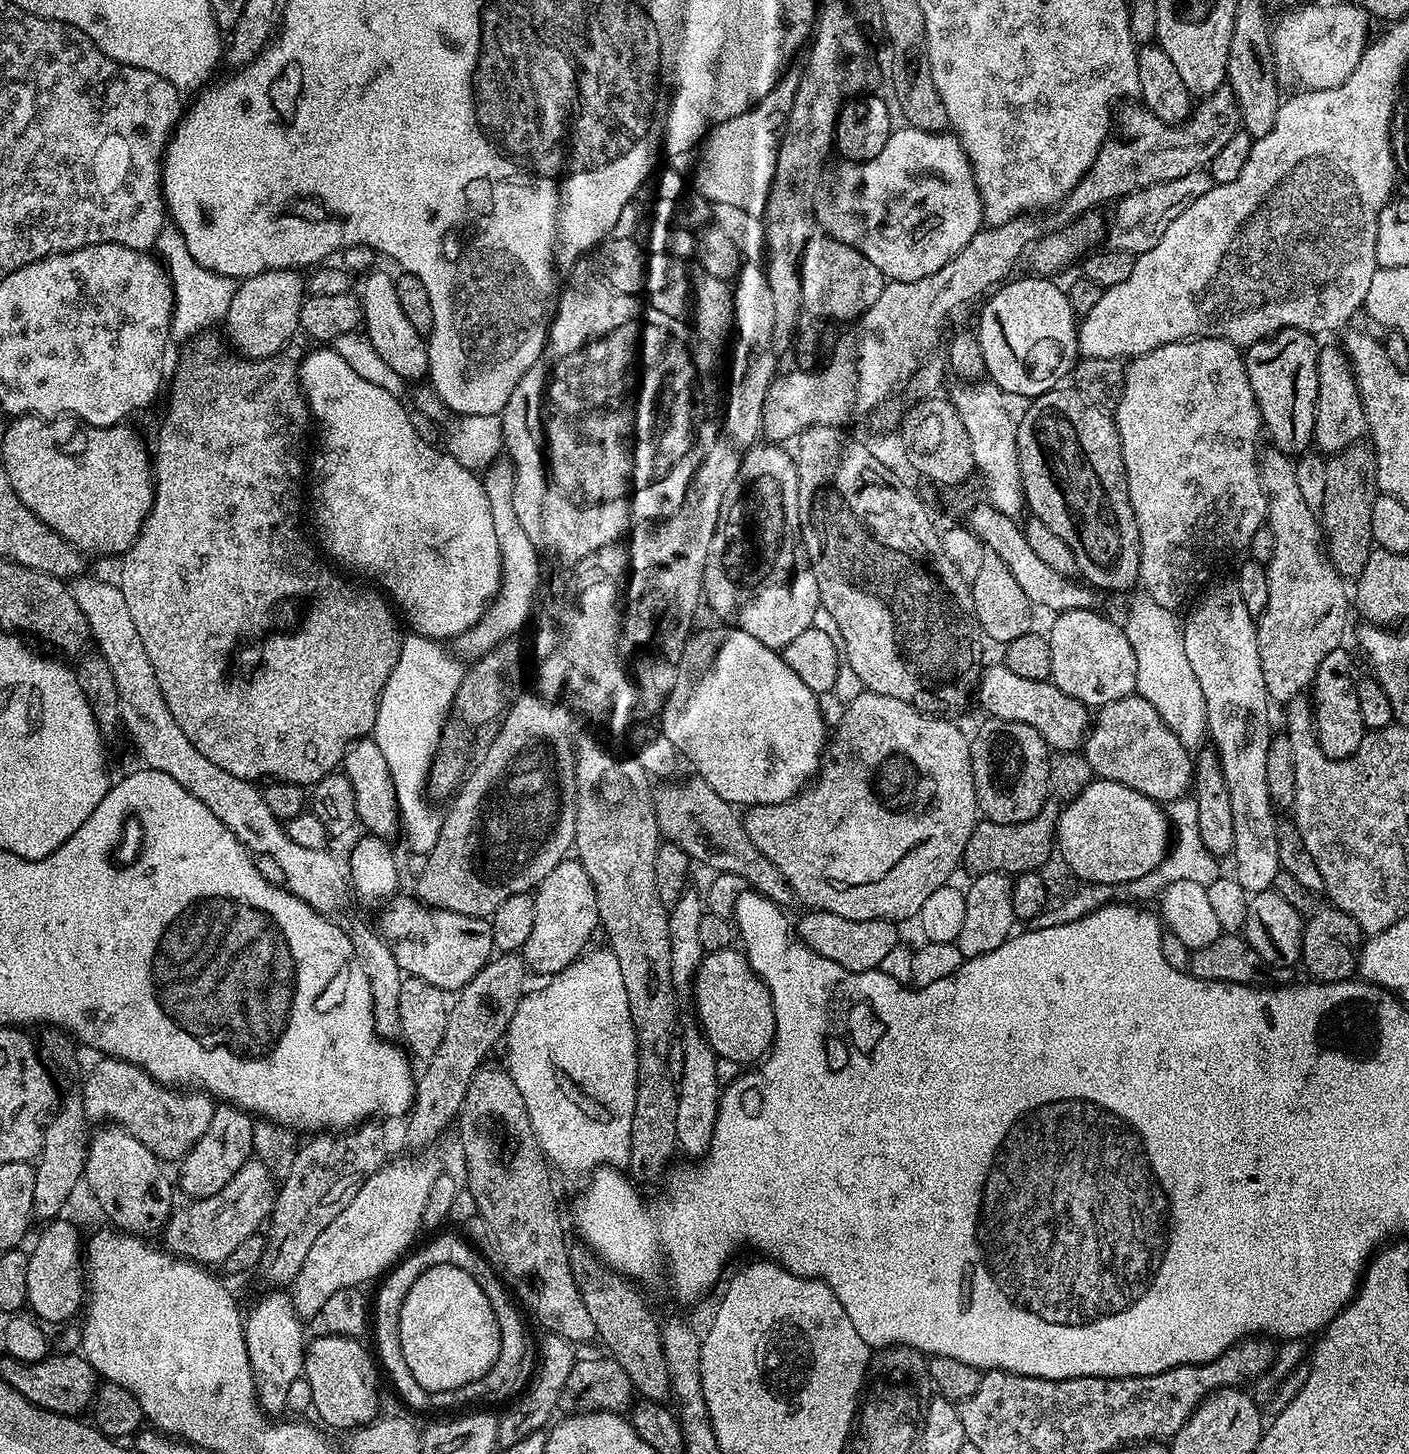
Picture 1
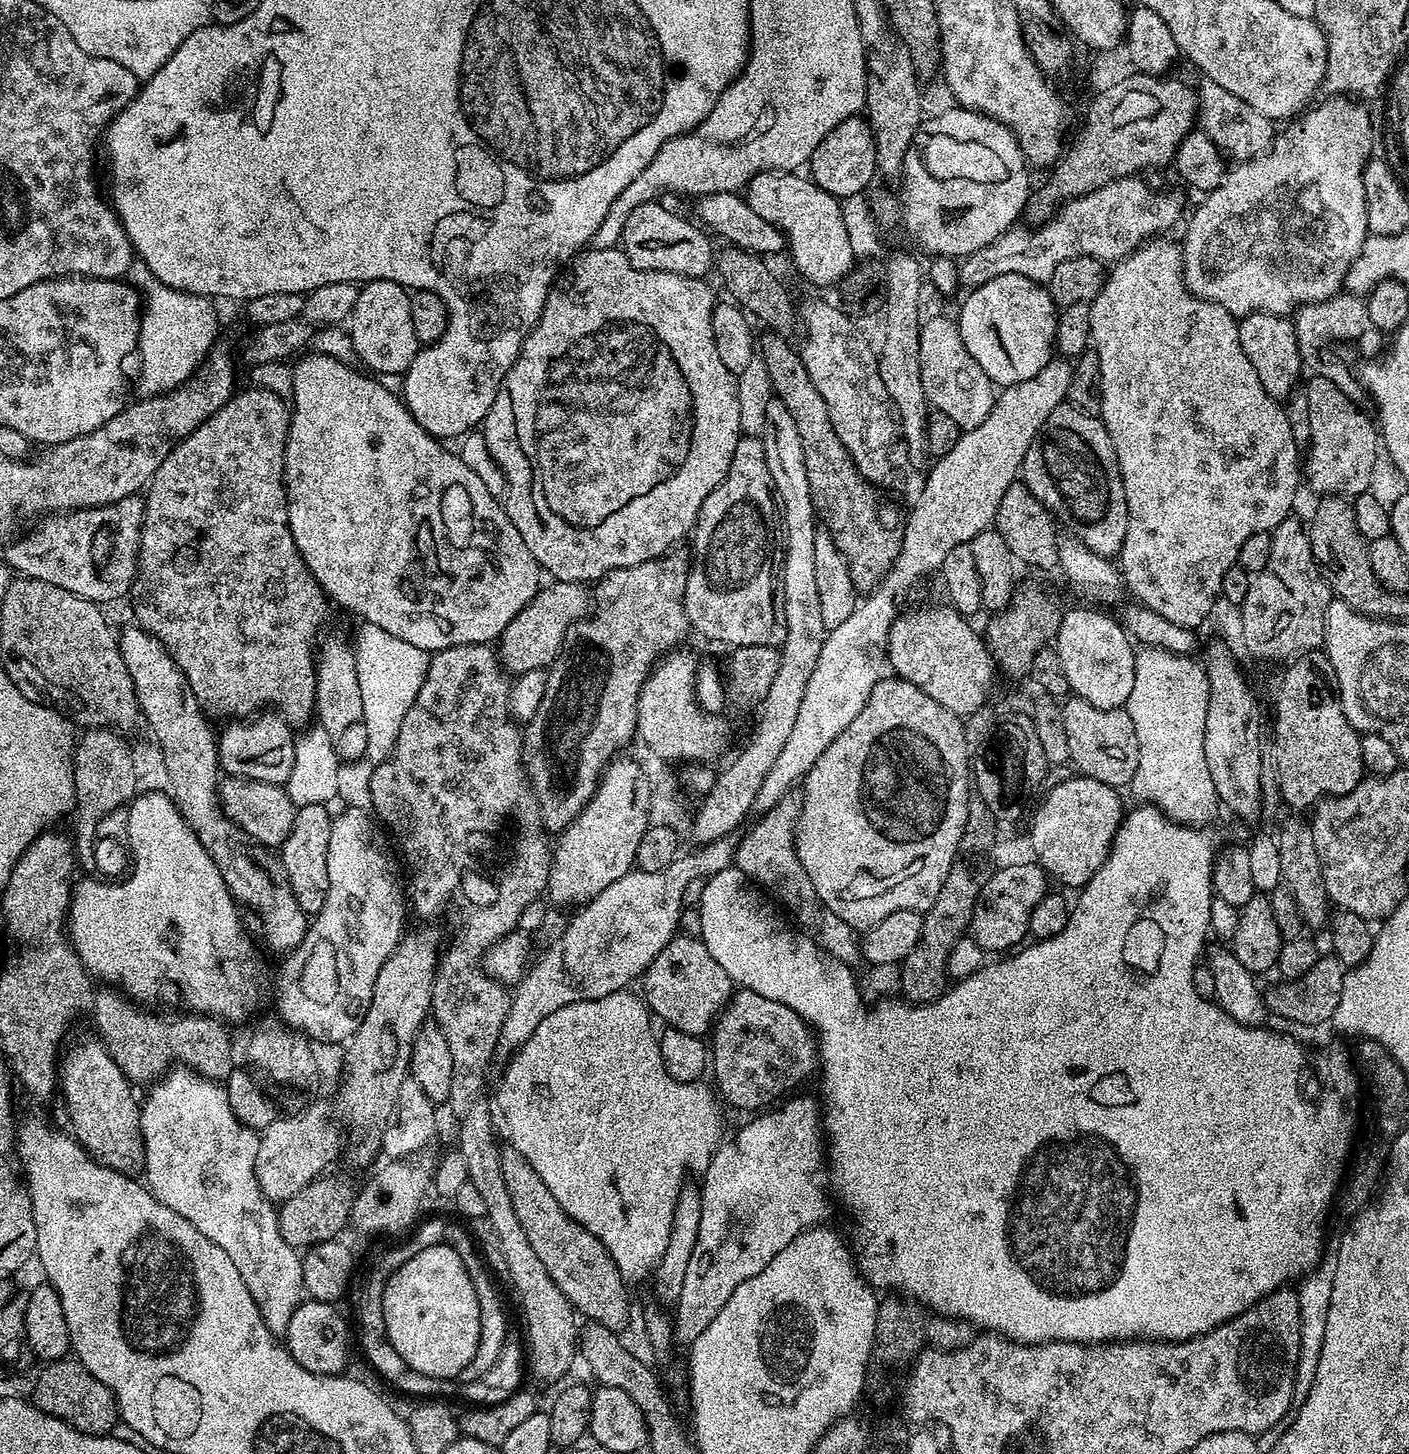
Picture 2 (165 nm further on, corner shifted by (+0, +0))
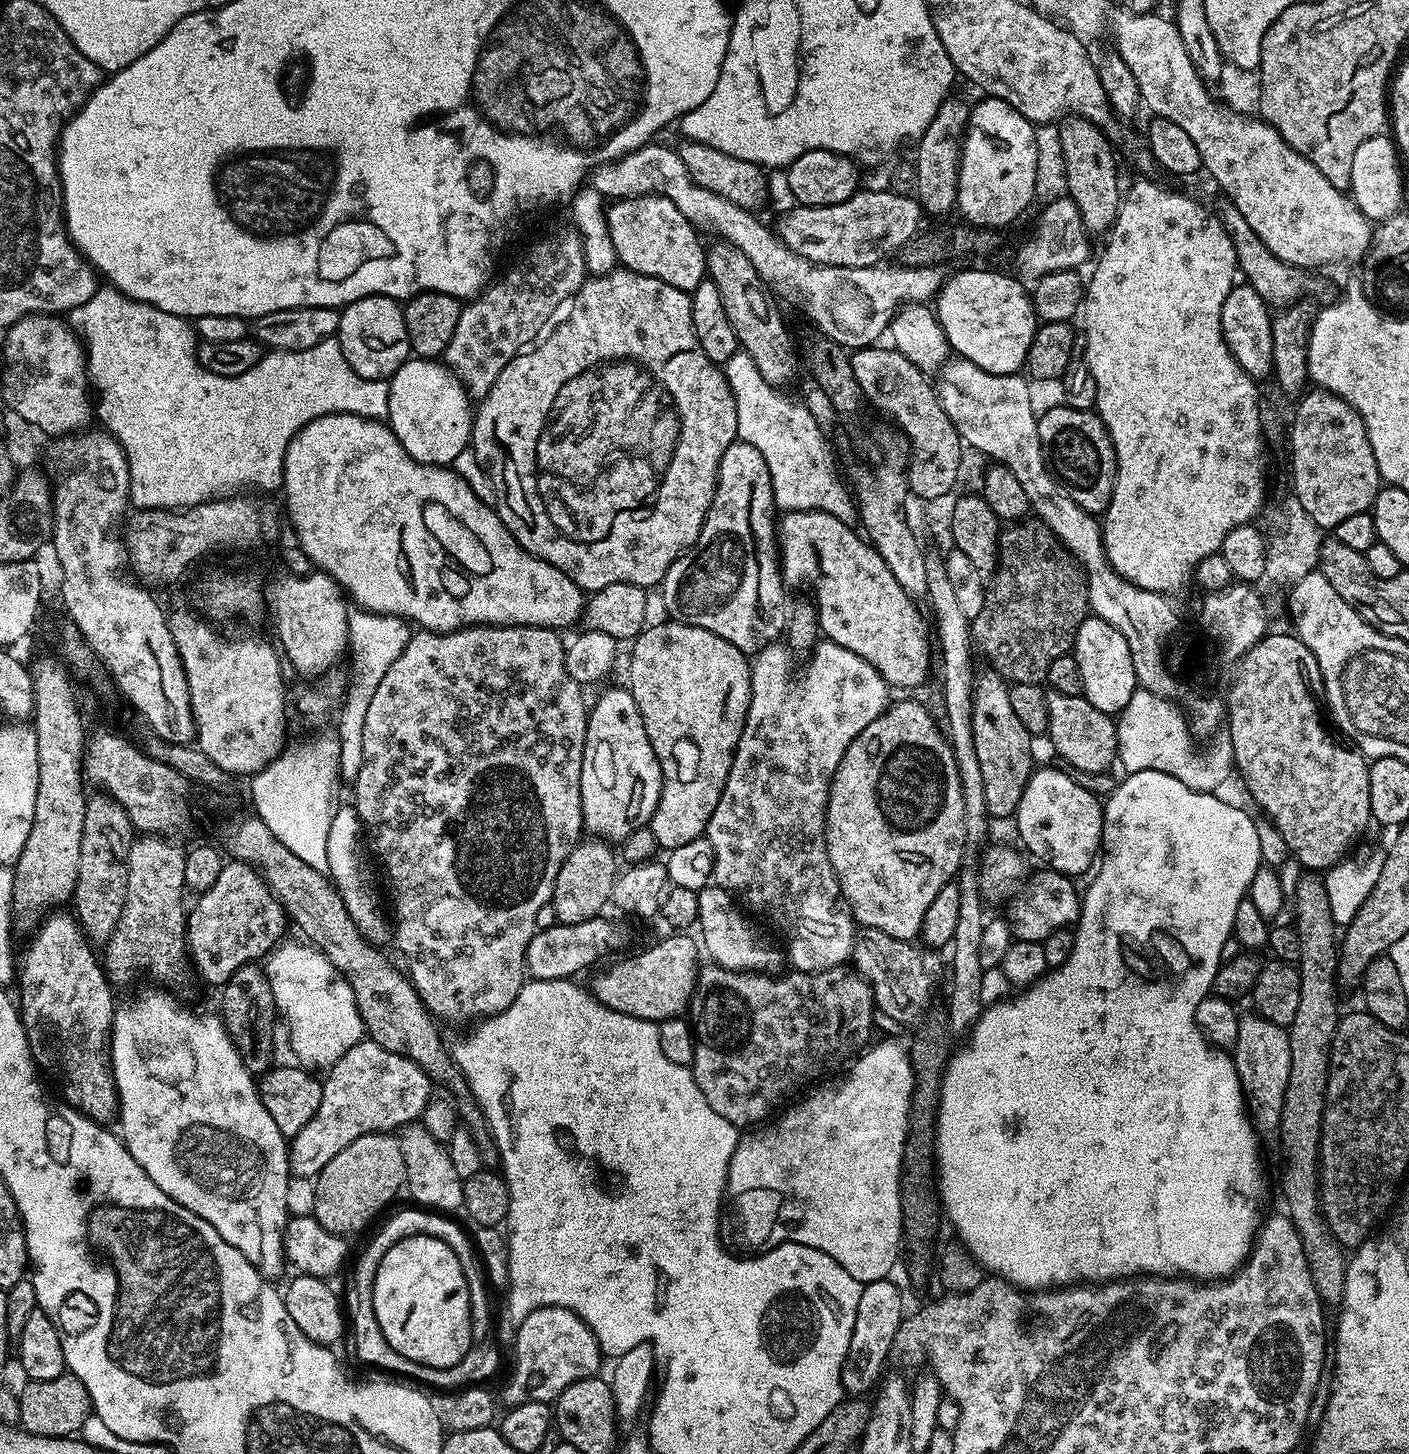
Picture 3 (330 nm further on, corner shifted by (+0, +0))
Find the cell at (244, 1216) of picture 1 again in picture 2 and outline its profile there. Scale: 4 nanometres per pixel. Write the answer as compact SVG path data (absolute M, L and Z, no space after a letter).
M320 1104L310 1105L297 1116L281 1115L259 1133L259 1138L256 1177L264 1197L273 1202L294 1198L302 1186L317 1179L327 1169L324 1167L335 1158L340 1148L340 1132Z

